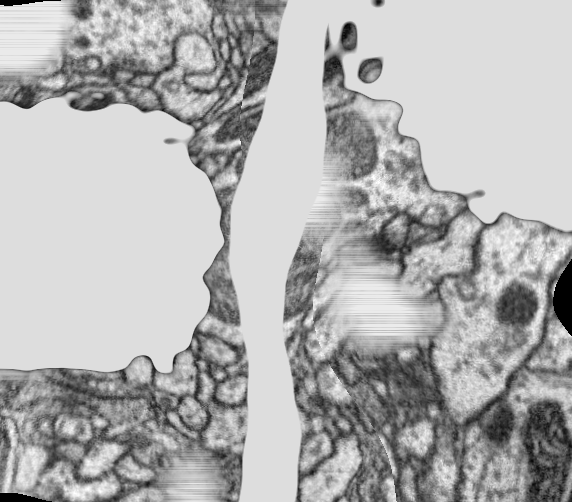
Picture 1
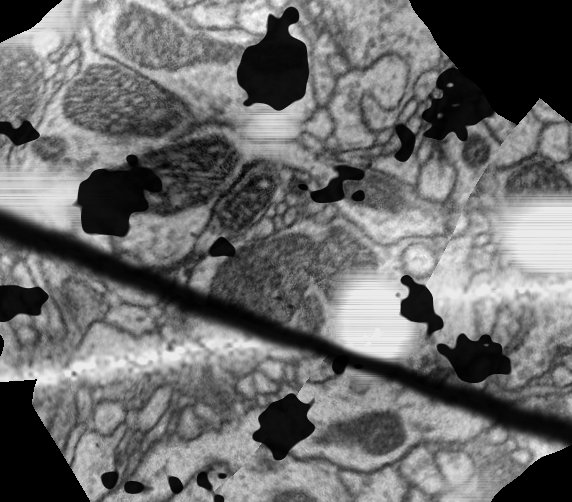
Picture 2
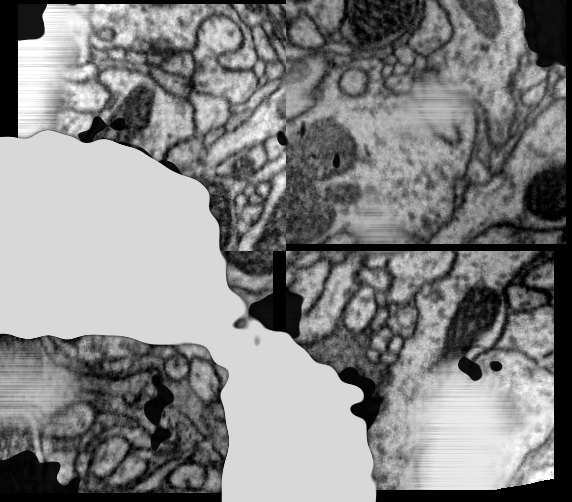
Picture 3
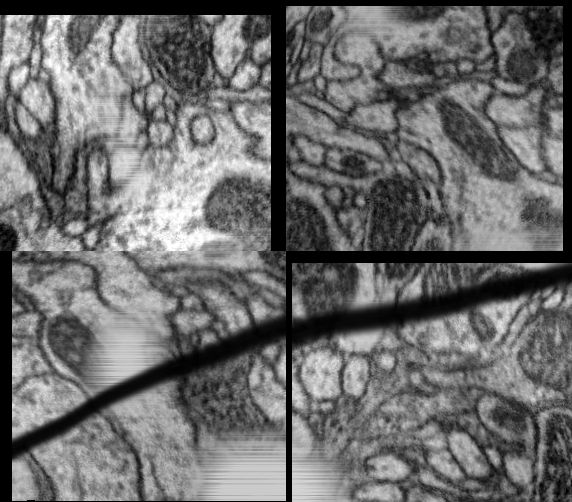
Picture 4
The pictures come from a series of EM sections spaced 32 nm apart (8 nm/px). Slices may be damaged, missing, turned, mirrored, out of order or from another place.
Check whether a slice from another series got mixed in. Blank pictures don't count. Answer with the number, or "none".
none

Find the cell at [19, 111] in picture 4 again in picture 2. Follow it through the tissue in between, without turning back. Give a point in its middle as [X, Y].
[562, 376]

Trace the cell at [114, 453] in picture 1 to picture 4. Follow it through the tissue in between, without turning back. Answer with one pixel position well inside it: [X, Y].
[464, 449]

